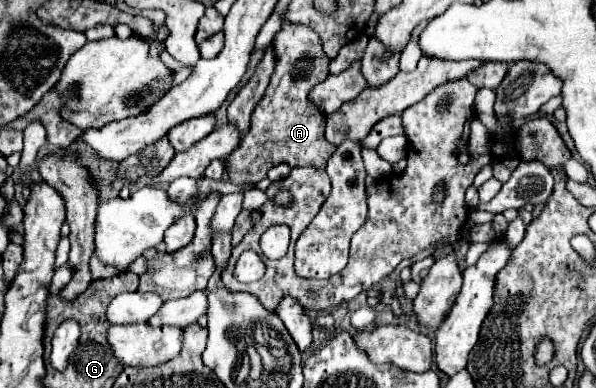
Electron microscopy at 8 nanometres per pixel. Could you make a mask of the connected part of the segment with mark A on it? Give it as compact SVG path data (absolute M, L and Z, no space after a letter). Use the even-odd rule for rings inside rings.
M286 27L274 37L276 51L276 71L270 79L270 85L252 113L252 123L248 133L242 137L242 143L236 151L226 157L226 171L230 183L258 183L266 177L268 169L280 163L290 167L326 167L328 157L336 151L334 143L328 143L324 137L326 117L310 99L310 91L316 83L328 75L328 57L320 47L318 35L308 31L308 27Z

